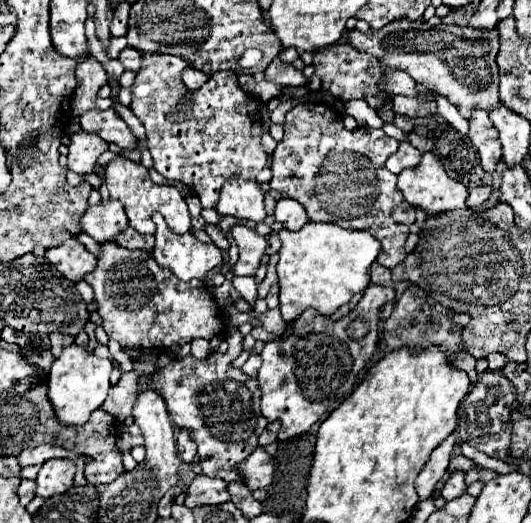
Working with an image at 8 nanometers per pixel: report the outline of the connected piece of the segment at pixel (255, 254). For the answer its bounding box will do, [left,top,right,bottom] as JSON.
[229,225,267,275]

